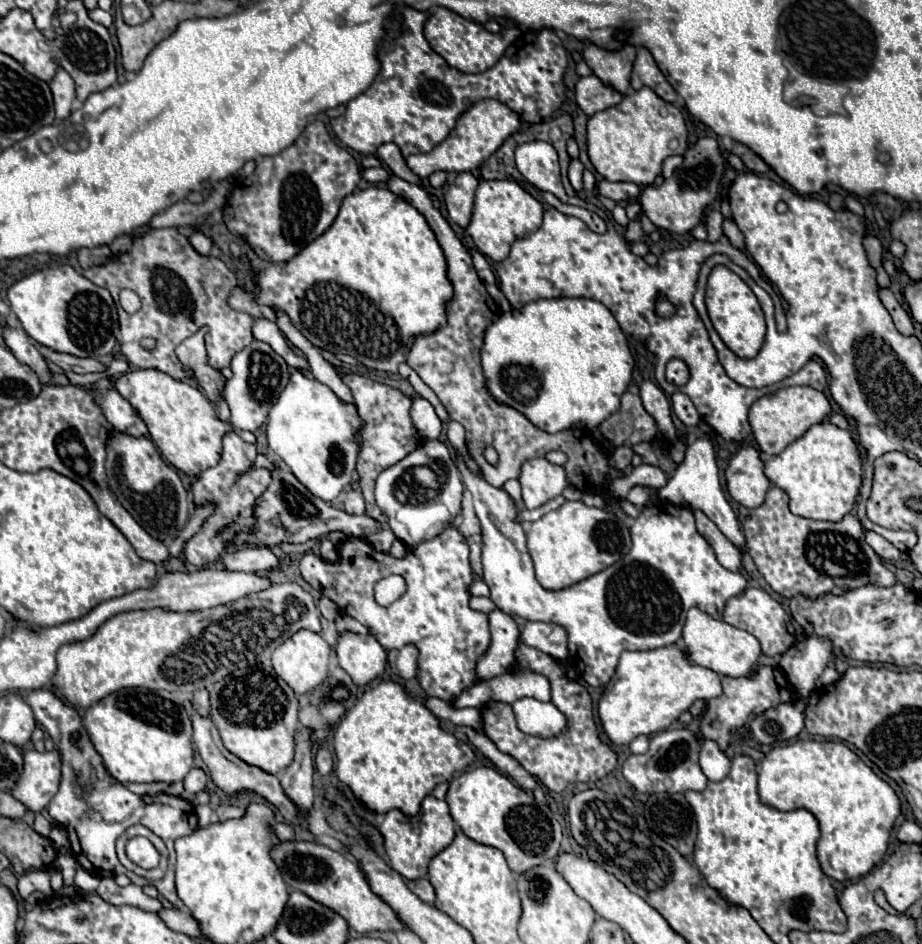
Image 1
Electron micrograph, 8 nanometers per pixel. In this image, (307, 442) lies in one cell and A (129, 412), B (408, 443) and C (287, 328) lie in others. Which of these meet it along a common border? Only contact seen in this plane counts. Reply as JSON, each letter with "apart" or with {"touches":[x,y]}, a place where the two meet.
{"A":"apart","B":{"touches":[356,459]},"C":{"touches":[330,389]}}

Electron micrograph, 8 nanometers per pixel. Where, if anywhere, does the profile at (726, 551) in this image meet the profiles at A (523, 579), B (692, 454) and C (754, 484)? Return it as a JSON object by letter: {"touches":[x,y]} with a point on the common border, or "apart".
{"A":{"touches":[711,547]},"B":{"touches":[719,529]},"C":"apart"}

